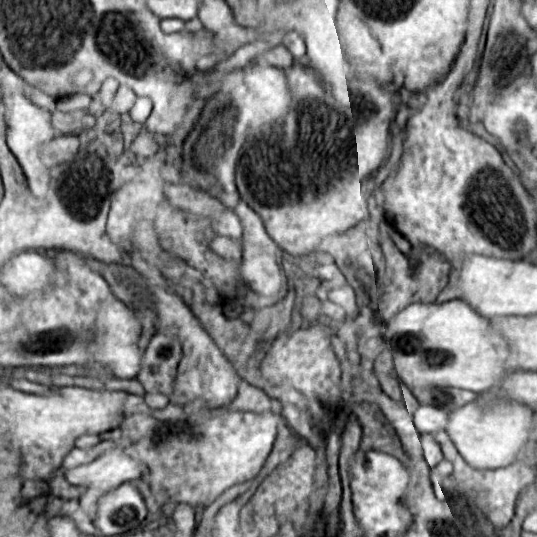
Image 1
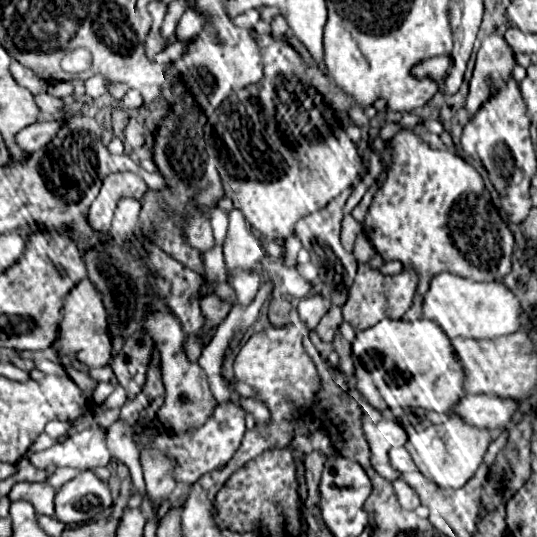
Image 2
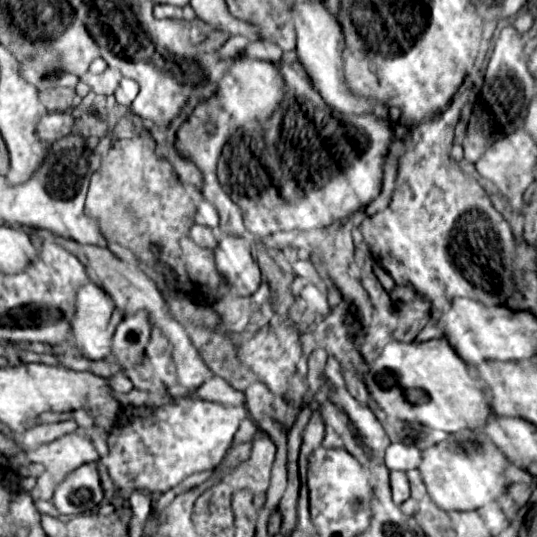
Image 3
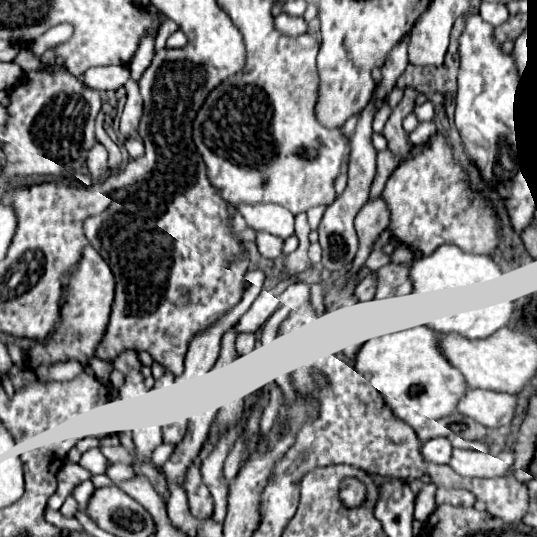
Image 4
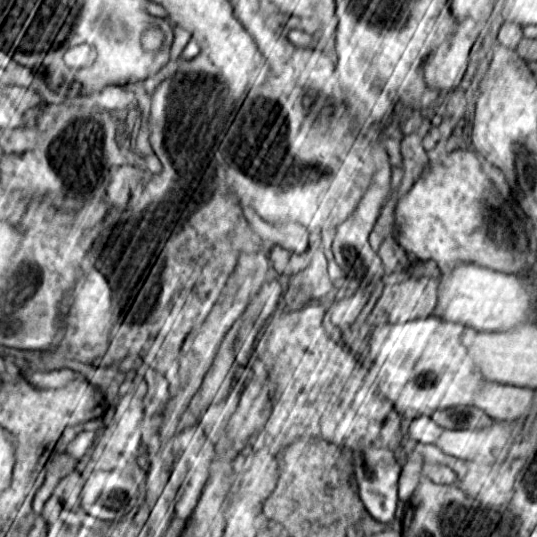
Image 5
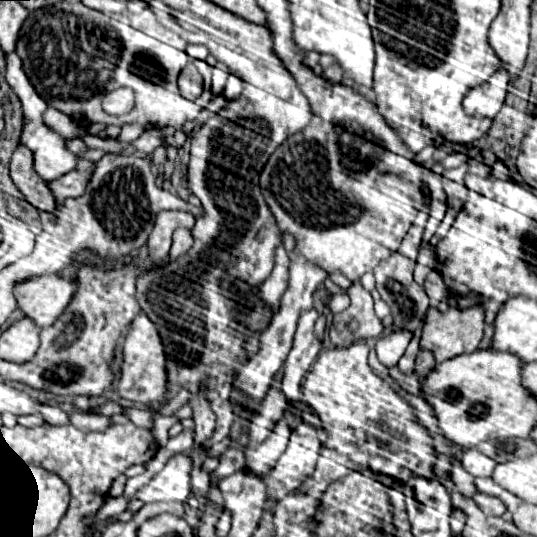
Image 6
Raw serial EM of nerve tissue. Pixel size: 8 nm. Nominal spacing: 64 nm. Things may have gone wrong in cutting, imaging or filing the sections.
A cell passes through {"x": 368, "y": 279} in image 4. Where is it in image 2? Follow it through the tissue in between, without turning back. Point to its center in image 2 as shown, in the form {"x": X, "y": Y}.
{"x": 343, "y": 337}

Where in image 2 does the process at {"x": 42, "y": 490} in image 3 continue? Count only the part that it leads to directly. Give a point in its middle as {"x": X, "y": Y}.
{"x": 58, "y": 479}

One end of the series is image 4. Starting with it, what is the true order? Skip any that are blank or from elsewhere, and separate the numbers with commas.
4, 5, 6, 2, 1, 3

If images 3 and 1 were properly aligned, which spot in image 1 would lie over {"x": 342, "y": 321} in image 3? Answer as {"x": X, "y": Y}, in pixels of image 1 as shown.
{"x": 372, "y": 322}

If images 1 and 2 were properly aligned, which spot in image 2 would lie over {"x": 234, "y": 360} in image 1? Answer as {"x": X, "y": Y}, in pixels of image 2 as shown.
{"x": 208, "y": 355}

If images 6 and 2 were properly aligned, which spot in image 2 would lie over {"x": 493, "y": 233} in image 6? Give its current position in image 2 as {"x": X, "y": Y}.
{"x": 424, "y": 203}

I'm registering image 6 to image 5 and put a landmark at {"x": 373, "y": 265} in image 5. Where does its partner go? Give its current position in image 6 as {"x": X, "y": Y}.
{"x": 418, "y": 300}

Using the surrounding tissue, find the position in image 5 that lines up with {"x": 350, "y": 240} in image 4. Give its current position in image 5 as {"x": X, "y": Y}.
{"x": 365, "y": 255}

